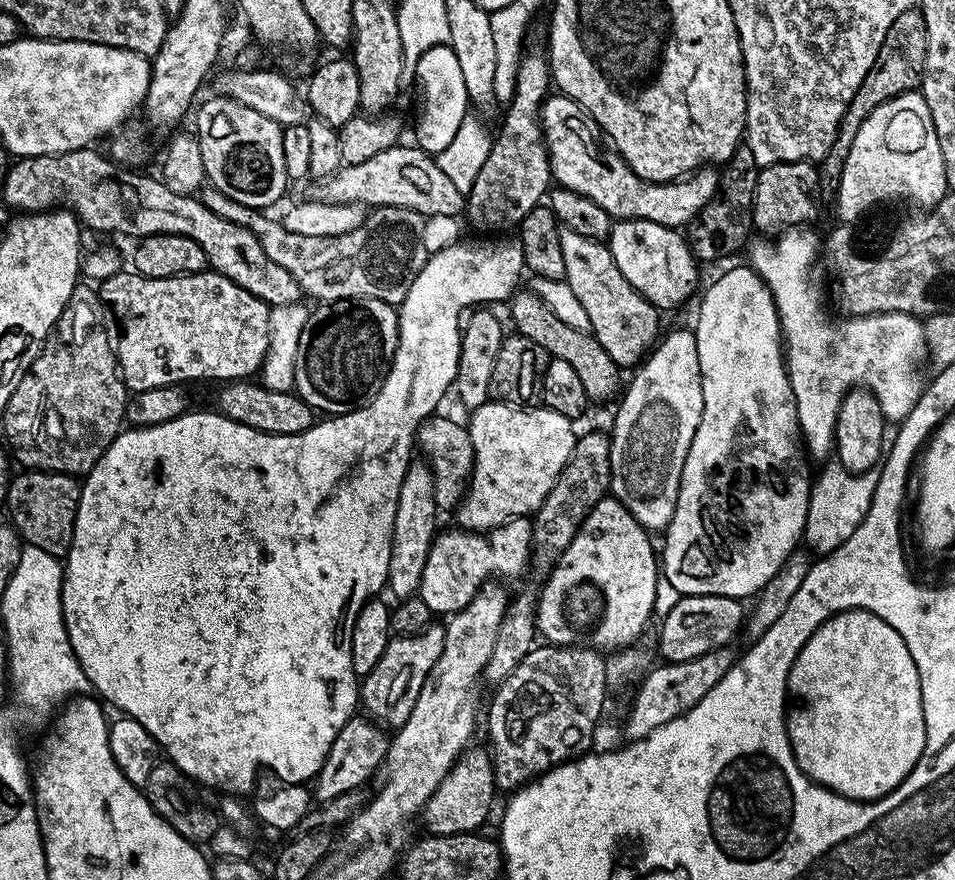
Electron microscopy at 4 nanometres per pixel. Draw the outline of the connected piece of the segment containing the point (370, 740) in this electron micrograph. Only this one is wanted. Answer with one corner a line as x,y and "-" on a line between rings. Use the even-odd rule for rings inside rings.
353,715
352,719
346,722
346,726
338,730
338,738
334,738
334,746
330,746
330,754
326,754
326,762
322,762
320,772
314,778
315,799
323,802
330,798
338,798
338,794
363,789
363,784
375,772
377,775
381,771
384,758
388,755
389,743
389,733
383,727
377,726
363,715

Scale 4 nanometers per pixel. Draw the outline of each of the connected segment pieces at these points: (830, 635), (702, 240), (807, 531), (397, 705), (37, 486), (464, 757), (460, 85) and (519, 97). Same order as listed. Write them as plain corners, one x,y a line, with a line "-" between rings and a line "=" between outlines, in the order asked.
862,610
832,616
802,646
788,675
788,737
808,779
847,800
880,800
914,770
926,746
922,682
902,634
880,616
=
746,142
740,143
734,154
730,154
730,158
719,169
720,185
714,198
710,198
710,202
706,202
706,206
702,206
702,210
692,219
692,223
687,225
688,249
697,261
720,260
723,256
732,256
740,247
743,249
749,243
753,235
751,232
754,232
752,211
759,173
760,169
754,162
750,146
=
839,462
832,465
820,476
820,481
813,483
808,497
808,517
804,523
803,543
809,544
816,554
827,554
838,550
862,522
866,510
872,501
876,476
872,474
853,474
=
433,622
418,634
393,635
388,641
386,654
378,658
378,666
374,666
374,670
370,670
370,674
363,677
358,688
362,708
365,708
363,711
377,725
395,730
403,726
406,718
410,718
410,710
414,710
414,702
418,702
418,690
422,690
422,682
426,682
430,670
434,670
434,662
442,658
444,629
443,623
=
24,470
21,473
21,476
13,475
8,481
6,507
8,507
9,517
7,516
7,519
14,525
25,544
38,546
38,550
46,550
46,554
57,558
67,557
74,538
74,522
80,501
81,481
75,476
67,476
65,472
=
469,746
464,753
456,759
455,766
448,771
446,778
430,794
430,798
424,804
422,821
424,820
424,832
433,836
460,835
463,832
475,833
483,829
482,826
488,820
492,812
492,799
498,795
496,775
492,769
493,757
489,749
=
439,44
418,58
414,66
416,84
420,87
420,125
417,126
415,143
429,154
446,150
454,142
454,134
464,125
469,115
470,101
466,82
462,82
462,70
458,67
458,57
448,44
=
543,51
530,52
520,61
514,94
507,101
500,133
495,133
486,163
478,170
474,186
466,193
466,217
484,234
500,234
503,228
515,229
530,210
541,207
554,184
548,146
544,143
544,127
540,124
540,107
553,87
552,69

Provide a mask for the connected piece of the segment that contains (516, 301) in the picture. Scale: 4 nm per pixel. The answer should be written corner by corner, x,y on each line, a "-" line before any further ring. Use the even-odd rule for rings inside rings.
531,290
517,291
511,297
511,304
512,324
516,327
513,329
519,335
538,342
538,346
542,346
542,350
546,350
549,357
562,362
570,362
570,366
576,371
578,379
586,389
589,401
608,400
612,395
615,397
621,391
622,369
620,365
614,363
610,354
606,354
606,350
602,350
600,343
591,335
566,326
566,322
561,322
554,314
554,310
550,310
550,306
546,306
546,302
542,302
542,298
538,298

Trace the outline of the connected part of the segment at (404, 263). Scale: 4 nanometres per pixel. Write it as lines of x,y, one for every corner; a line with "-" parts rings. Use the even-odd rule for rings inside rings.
205,186
200,189
198,199
218,218
226,218
226,222
234,222
234,226
242,226
262,242
262,248
282,270
286,270
295,278
301,293
313,296
316,302
333,300
349,300
350,298
378,298
382,302
398,306
406,298
410,286
414,286
414,278
422,270
429,258
426,242
422,242
422,230
425,217
414,210
395,207
373,207
365,215
364,221
348,234
338,234
330,238
310,238
306,234
294,234
284,229
279,219
271,220
267,211
250,206
242,206
242,202
234,202
234,198
226,198
218,189

